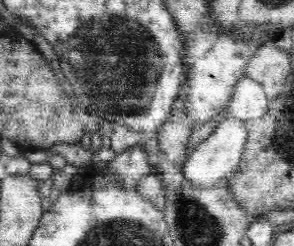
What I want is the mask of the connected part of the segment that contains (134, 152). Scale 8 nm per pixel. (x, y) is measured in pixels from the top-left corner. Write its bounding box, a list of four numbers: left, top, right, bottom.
[103,145,154,184]

